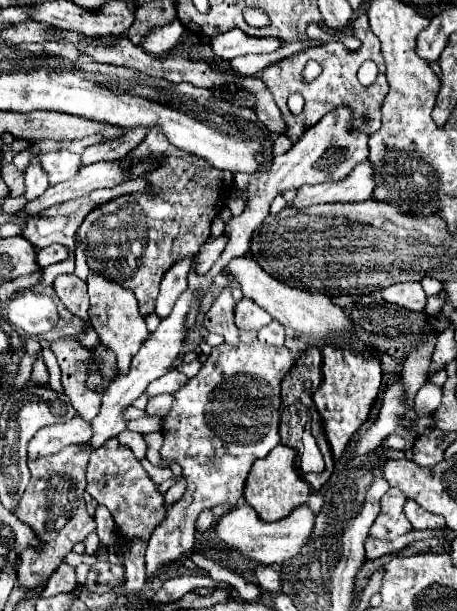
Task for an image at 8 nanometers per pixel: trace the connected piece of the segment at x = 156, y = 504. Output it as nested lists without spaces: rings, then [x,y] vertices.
[[[115,437],[93,451],[87,467],[87,493],[99,505],[105,505],[111,511],[117,535],[125,541],[149,541],[155,525],[159,525],[167,515],[163,495],[157,491],[157,485],[141,467],[139,459],[135,459],[133,451],[125,445],[119,445]]]

